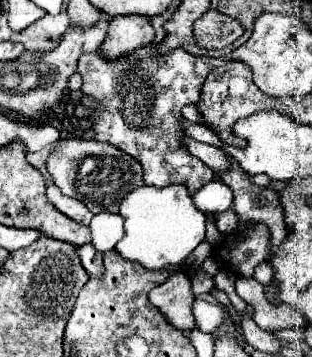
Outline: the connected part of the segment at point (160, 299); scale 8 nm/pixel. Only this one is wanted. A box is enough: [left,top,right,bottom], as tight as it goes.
[150,274,194,332]

